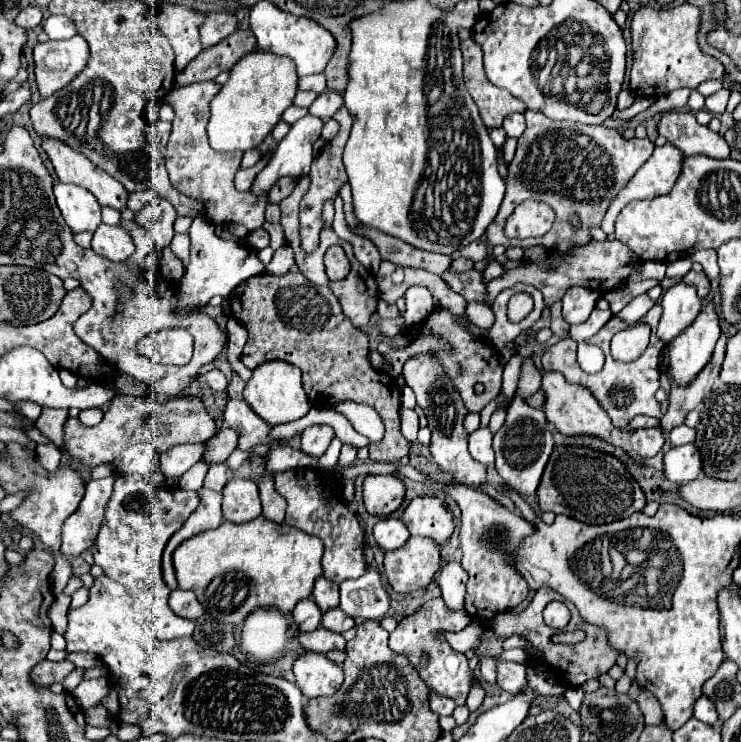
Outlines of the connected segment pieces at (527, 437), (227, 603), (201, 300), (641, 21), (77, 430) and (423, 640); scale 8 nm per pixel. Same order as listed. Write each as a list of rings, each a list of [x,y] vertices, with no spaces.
[[[532,356],[522,358],[520,368],[520,380],[516,388],[516,396],[508,408],[508,418],[504,426],[494,436],[494,452],[496,452],[496,470],[502,476],[506,484],[510,484],[518,494],[532,496],[536,494],[542,470],[550,458],[550,452],[554,448],[552,432],[548,430],[548,422],[542,410],[528,406],[526,398],[532,396],[540,388],[540,370],[534,366]]]
[[[256,518],[244,524],[224,520],[218,528],[206,530],[174,550],[174,570],[178,588],[192,590],[206,612],[220,614],[220,620],[242,624],[256,608],[276,606],[292,612],[294,606],[308,598],[314,580],[322,574],[322,542],[298,528]]]
[[[196,216],[192,220],[192,226],[188,230],[192,250],[190,250],[190,260],[186,266],[184,276],[178,282],[178,308],[174,308],[174,314],[178,318],[186,318],[200,310],[202,306],[208,304],[208,300],[216,294],[228,296],[240,282],[258,276],[264,270],[264,264],[258,260],[256,250],[246,250],[238,242],[232,240],[222,240],[214,234],[214,224],[208,222],[204,216]]]
[[[690,4],[676,8],[652,8],[640,6],[630,22],[632,34],[632,70],[630,70],[630,90],[638,96],[664,96],[676,88],[692,88],[710,78],[722,78],[724,66],[704,54],[696,40],[700,10]]]
[[[116,396],[114,400],[112,400],[112,404],[110,404],[110,408],[104,412],[104,418],[102,418],[102,422],[100,424],[96,424],[96,426],[84,426],[78,418],[68,418],[68,422],[64,424],[64,450],[70,454],[70,458],[72,460],[76,460],[76,462],[80,462],[82,466],[86,466],[86,468],[94,468],[94,466],[100,466],[100,464],[113,464],[120,469],[120,459],[122,458],[122,448],[126,450],[126,448],[130,448],[130,446],[134,446],[134,444],[150,444],[154,450],[158,450],[158,469],[159,469],[159,458],[162,452],[166,452],[166,450],[170,450],[170,448],[174,448],[174,446],[178,446],[178,444],[188,444],[188,442],[204,442],[204,440],[208,440],[208,438],[212,438],[216,434],[216,422],[214,422],[214,418],[208,414],[208,410],[206,410],[206,406],[204,406],[204,402],[202,402],[202,398],[200,396],[178,396],[178,398],[172,398],[172,400],[168,400],[166,404],[158,404],[154,398],[148,398],[148,396],[142,396],[142,398],[134,398],[134,396]]]
[[[442,598],[428,600],[422,608],[418,608],[414,614],[404,616],[398,622],[398,628],[390,634],[390,648],[396,654],[402,654],[410,660],[410,664],[418,670],[420,678],[426,682],[430,690],[434,690],[440,696],[452,698],[456,704],[464,704],[468,690],[470,690],[470,680],[472,680],[472,670],[468,668],[468,658],[462,652],[456,652],[450,648],[450,644],[444,638],[436,638],[436,630],[448,630],[456,632],[462,630],[470,624],[470,616],[460,610],[460,612],[448,612]]]

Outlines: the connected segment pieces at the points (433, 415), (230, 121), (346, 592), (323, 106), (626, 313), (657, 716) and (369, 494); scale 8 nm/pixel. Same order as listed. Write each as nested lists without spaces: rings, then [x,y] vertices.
[[[432,354],[414,356],[404,364],[402,372],[406,378],[406,386],[414,390],[418,406],[424,410],[428,418],[428,428],[432,430],[432,442],[430,442],[432,458],[456,482],[472,486],[472,488],[480,488],[486,482],[486,466],[476,462],[468,452],[468,434],[462,428],[462,420],[468,414],[468,410],[464,408],[462,398],[458,398],[458,392],[454,390],[454,386],[444,378],[436,356]]]
[[[252,52],[244,56],[238,64],[234,64],[230,70],[230,80],[210,102],[212,116],[206,128],[210,148],[216,152],[246,152],[256,148],[282,120],[282,114],[292,106],[296,92],[298,76],[290,58],[278,58],[276,54],[266,52]]]
[[[374,568],[356,580],[340,584],[340,610],[356,620],[382,620],[390,608],[390,598],[382,588]]]
[[[328,90],[328,92],[318,94],[318,98],[312,102],[312,106],[308,110],[310,110],[312,116],[326,120],[326,118],[332,118],[336,114],[336,110],[338,110],[338,106],[342,106],[342,102],[344,100],[338,92]]]
[[[641,294],[640,296],[636,296],[624,310],[620,310],[620,312],[616,314],[616,318],[620,318],[620,320],[626,322],[626,324],[634,324],[634,322],[638,322],[652,306],[654,306],[654,302],[652,302],[646,294]]]
[[[642,690],[636,702],[638,702],[638,706],[640,706],[642,714],[644,714],[644,722],[648,726],[660,726],[660,724],[664,724],[662,710],[660,710],[660,704],[654,698],[654,694],[650,694],[648,690]]]
[[[370,474],[364,480],[364,506],[372,516],[392,514],[404,500],[404,484],[396,476]]]

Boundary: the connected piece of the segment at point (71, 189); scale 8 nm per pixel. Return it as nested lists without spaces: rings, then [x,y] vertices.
[[[54,184],[56,204],[74,234],[94,232],[100,224],[100,204],[98,200],[80,186],[74,184]]]

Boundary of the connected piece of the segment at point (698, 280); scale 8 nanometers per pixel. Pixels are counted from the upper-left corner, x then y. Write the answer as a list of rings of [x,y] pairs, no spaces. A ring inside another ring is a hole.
[[[690,270],[690,272],[682,278],[682,282],[694,286],[694,288],[698,290],[698,296],[700,296],[700,298],[706,298],[708,292],[710,292],[710,280],[706,278],[706,274],[698,274],[698,272]]]

